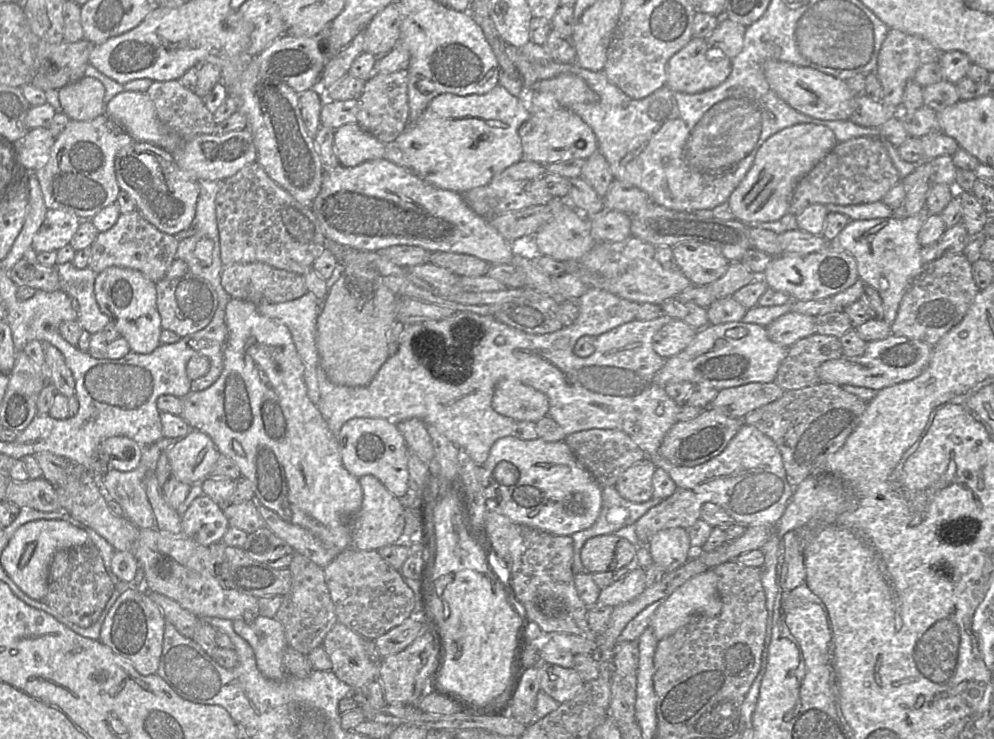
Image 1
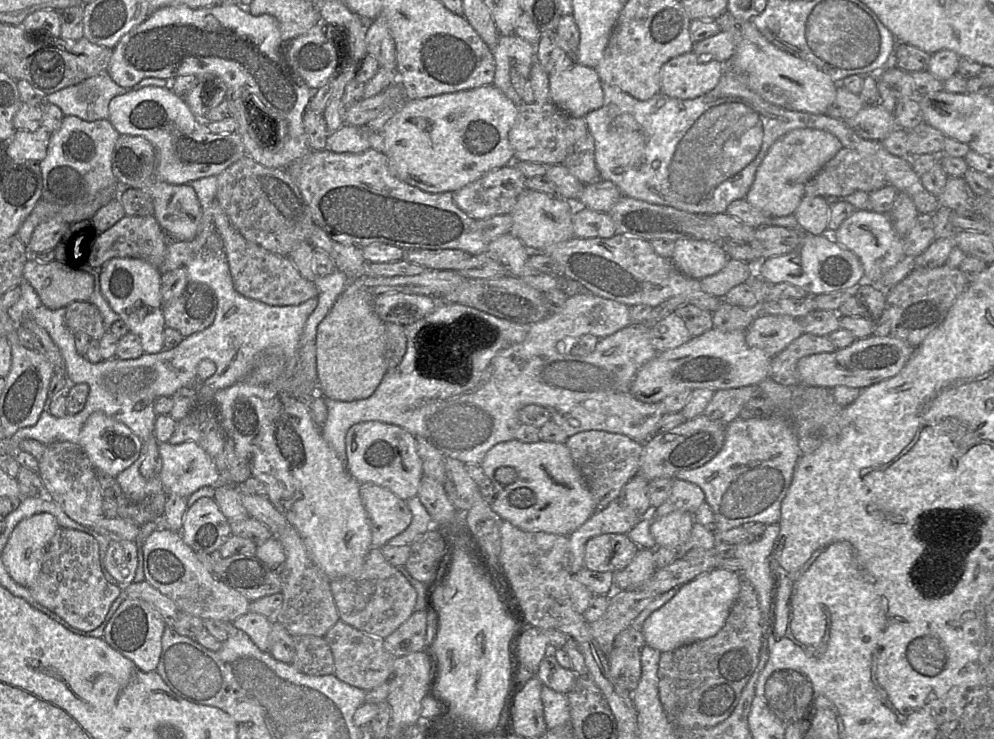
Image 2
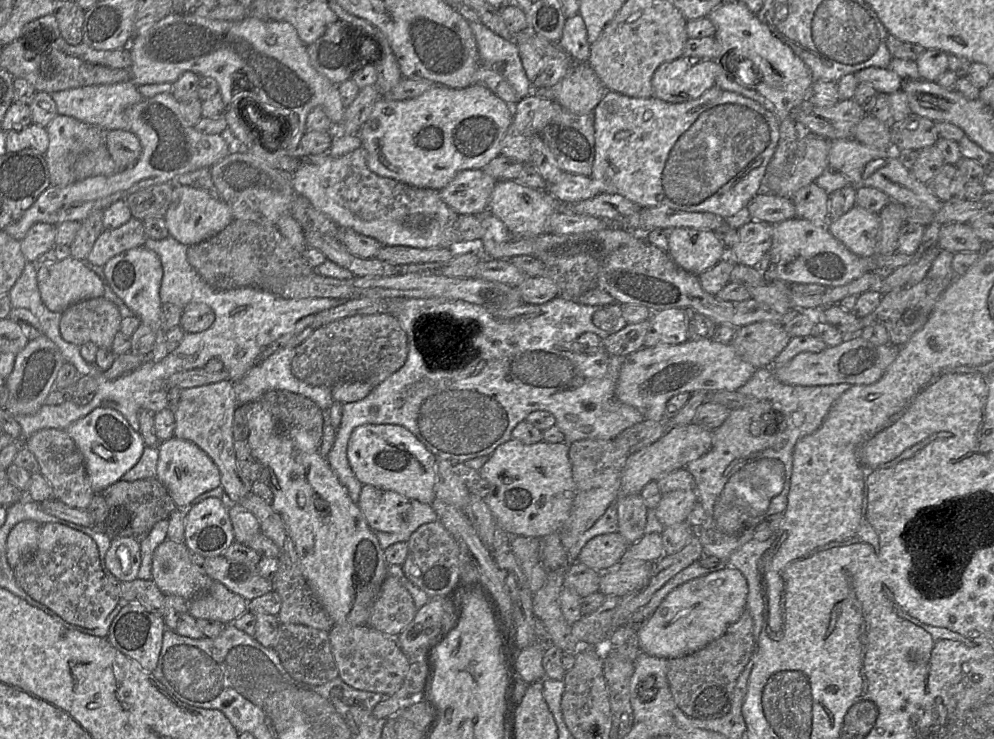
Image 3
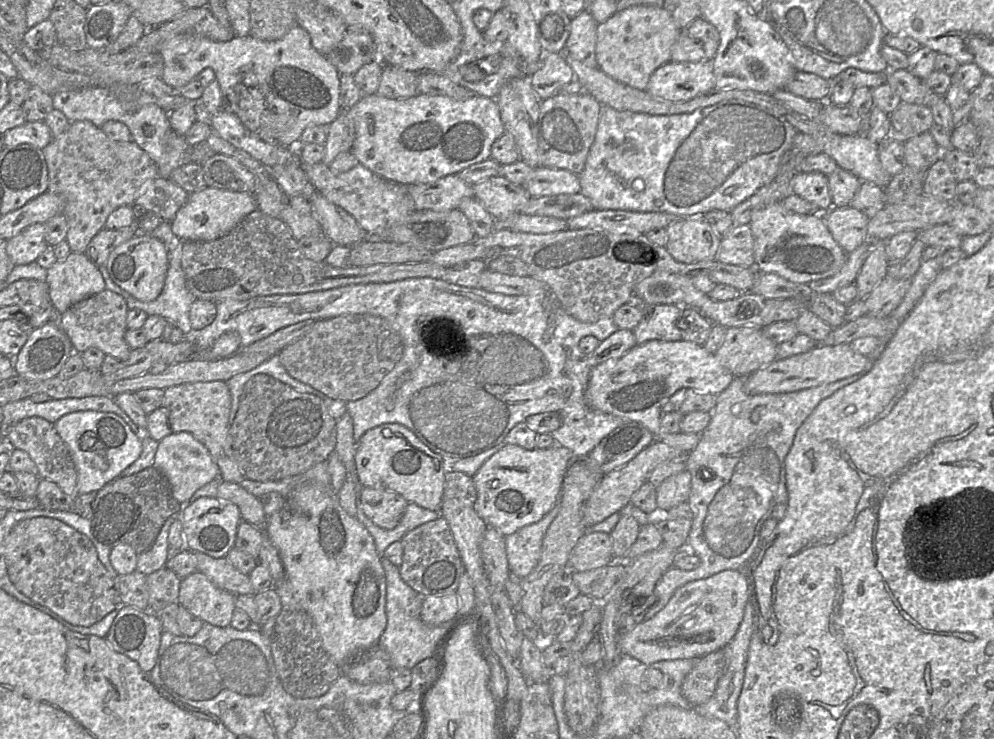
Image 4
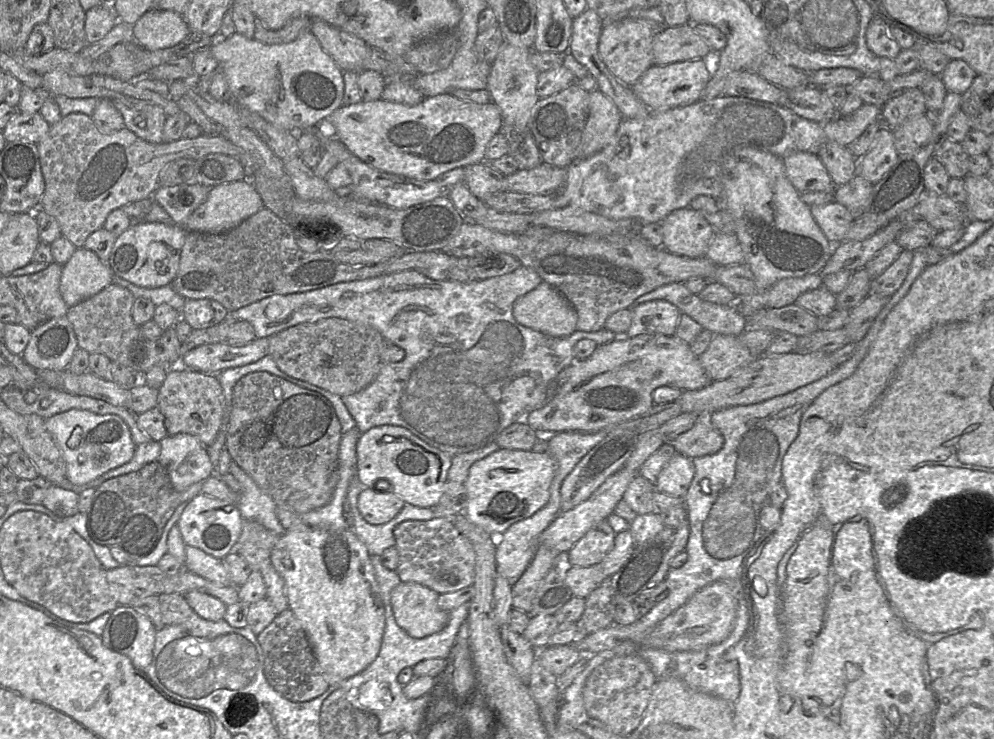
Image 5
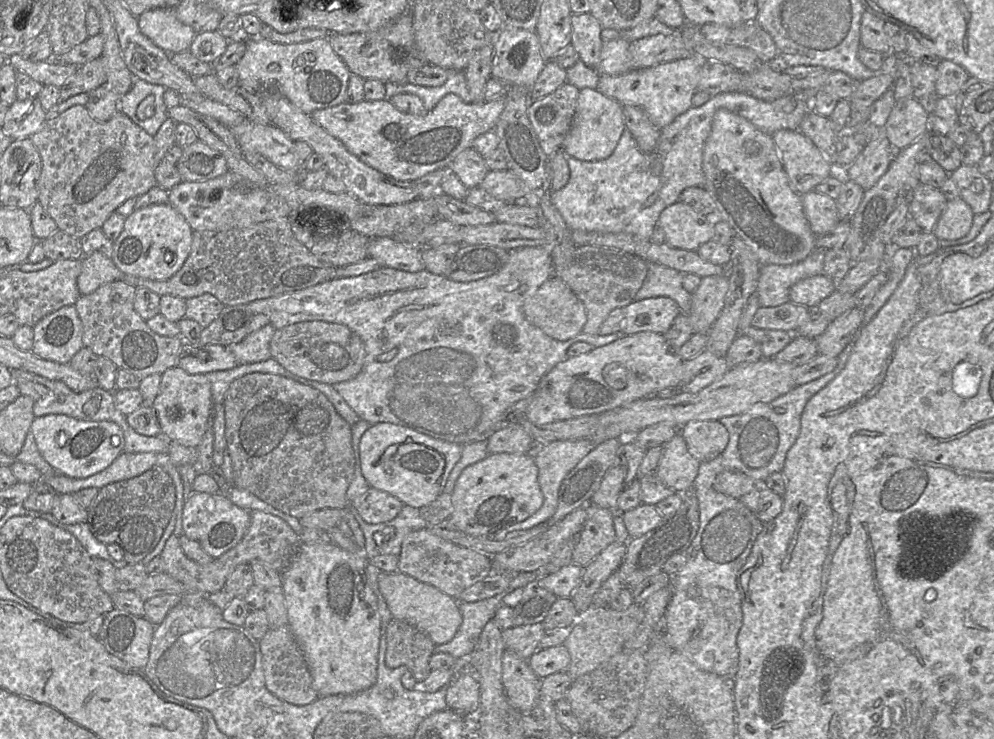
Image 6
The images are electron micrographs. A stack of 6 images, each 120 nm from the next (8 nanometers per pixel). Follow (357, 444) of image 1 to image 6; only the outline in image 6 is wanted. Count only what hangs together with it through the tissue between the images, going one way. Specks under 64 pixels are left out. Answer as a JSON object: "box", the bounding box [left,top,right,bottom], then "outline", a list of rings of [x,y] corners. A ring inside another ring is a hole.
{"box":[361,423,463,509],"outline":[[[378,423],[370,426],[361,437],[361,471],[371,488],[419,509],[433,502],[442,492],[451,470],[461,457],[463,446],[431,438],[401,425]]]}

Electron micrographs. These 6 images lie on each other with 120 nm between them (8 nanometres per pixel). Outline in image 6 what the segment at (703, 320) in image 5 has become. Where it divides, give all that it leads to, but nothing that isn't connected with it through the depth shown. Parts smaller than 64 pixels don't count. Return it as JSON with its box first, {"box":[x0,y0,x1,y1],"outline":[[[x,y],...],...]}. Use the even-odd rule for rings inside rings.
{"box":[635,262,691,314],"outline":[[[648,262],[646,278],[635,295],[635,300],[664,296],[674,300],[680,314],[688,314],[690,310],[691,294],[683,286],[683,274],[664,265]]]}

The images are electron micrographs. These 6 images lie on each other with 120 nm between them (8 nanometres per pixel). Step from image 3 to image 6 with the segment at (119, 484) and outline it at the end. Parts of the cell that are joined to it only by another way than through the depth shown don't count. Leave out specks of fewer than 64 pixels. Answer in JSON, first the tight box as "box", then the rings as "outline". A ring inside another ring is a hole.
{"box":[87,466,175,564],"outline":[[[154,466],[136,477],[100,488],[87,508],[87,523],[98,541],[105,545],[119,545],[128,564],[140,563],[161,539],[175,502],[175,487],[170,475],[161,467]]]}

